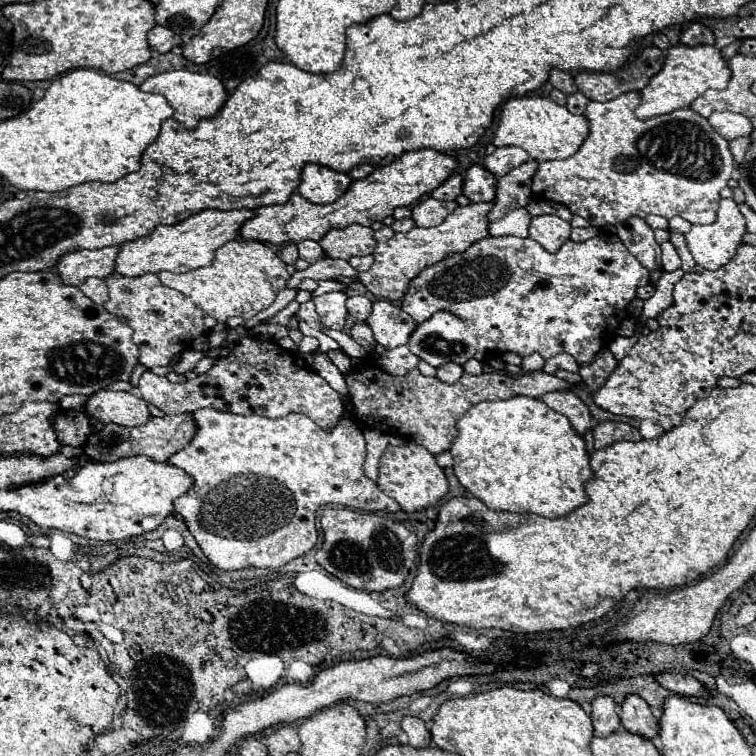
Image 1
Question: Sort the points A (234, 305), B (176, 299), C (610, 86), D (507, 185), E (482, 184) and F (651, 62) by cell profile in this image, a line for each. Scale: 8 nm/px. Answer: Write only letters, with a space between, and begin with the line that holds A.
A
B
C F
D
E

